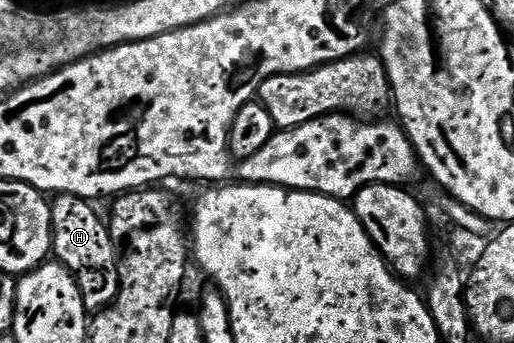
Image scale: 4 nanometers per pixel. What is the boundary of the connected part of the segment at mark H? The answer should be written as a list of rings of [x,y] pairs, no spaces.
[[[58,195],[51,200],[52,255],[72,274],[89,312],[103,311],[116,300],[120,290],[118,252],[112,244],[112,234],[105,220],[95,211],[93,204],[82,197]]]

